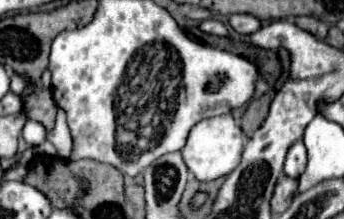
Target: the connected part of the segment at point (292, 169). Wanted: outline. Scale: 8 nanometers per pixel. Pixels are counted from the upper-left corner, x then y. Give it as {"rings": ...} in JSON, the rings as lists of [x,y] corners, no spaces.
{"rings":[[[295,141],[285,157],[285,175],[297,179],[303,173],[305,165],[307,165],[307,149],[303,141]]]}

